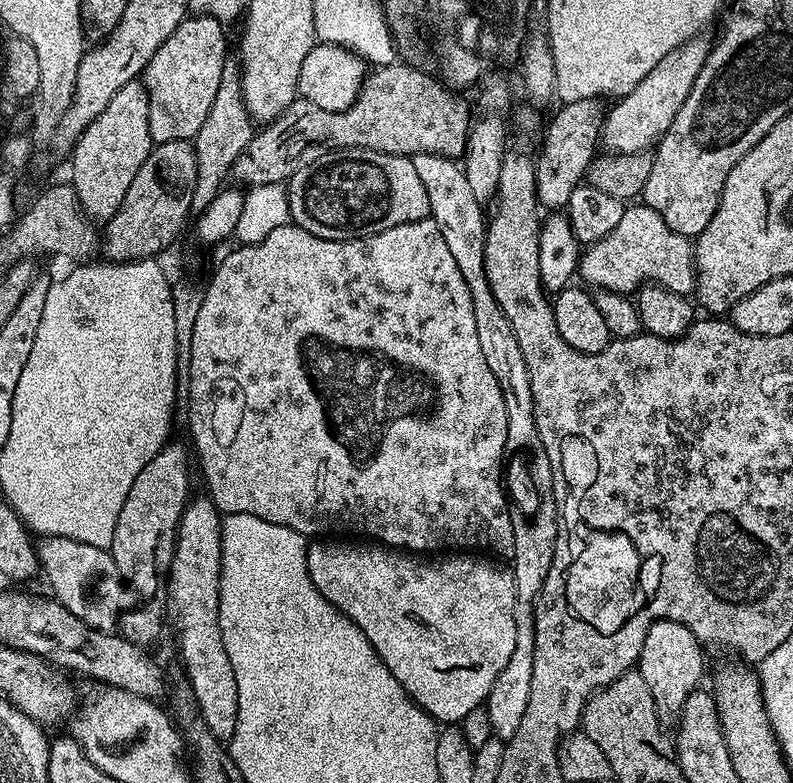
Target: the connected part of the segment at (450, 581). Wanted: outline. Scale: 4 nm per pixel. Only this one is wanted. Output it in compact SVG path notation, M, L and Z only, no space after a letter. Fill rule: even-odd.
M316 538L308 544L308 573L314 582L314 586L328 599L334 607L345 612L349 618L366 634L366 638L374 646L378 658L398 678L398 682L408 691L408 697L416 703L419 708L424 709L433 720L441 725L448 726L453 723L452 716L462 718L470 714L470 710L481 707L490 694L490 688L494 680L501 673L502 668L513 653L515 640L514 626L514 604L515 604L515 582L513 575L507 567L499 568L488 560L475 560L472 554L448 554L445 560L436 560L431 564L431 559L421 558L408 550L393 548L379 542L364 542L368 544L355 544L352 538Z

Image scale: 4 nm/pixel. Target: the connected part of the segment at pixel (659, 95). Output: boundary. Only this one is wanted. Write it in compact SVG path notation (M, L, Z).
M707 35L693 36L682 46L670 50L638 86L634 86L627 94L619 97L617 104L611 111L607 111L602 125L602 142L613 153L636 153L649 149L664 132L673 124L682 102L690 94L690 90L702 66L708 57L710 40Z

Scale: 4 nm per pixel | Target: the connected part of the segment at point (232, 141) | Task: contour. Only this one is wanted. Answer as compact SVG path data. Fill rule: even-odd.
M235 59L224 61L222 79L214 96L214 106L206 114L206 122L197 130L194 137L196 150L196 184L192 188L192 207L203 210L219 194L225 183L224 175L233 171L233 164L245 153L248 142L254 135L254 124L245 105L244 92L241 90L240 69Z

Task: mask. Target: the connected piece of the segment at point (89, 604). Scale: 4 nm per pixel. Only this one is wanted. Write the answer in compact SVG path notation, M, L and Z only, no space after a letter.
M44 536L41 541L38 544L38 564L42 576L44 572L52 587L51 595L92 628L111 629L112 619L121 615L122 600L112 600L112 596L104 600L104 596L100 596L100 576L104 576L104 568L108 568L108 560L104 560L105 549L61 536Z

